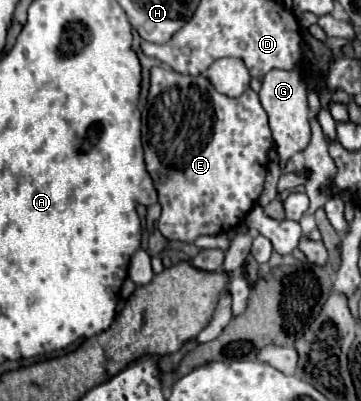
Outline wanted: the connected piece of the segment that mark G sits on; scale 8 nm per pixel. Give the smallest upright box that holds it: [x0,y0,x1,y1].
[260,70,310,168]

